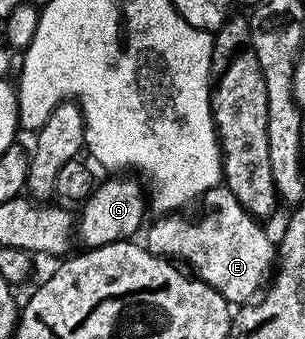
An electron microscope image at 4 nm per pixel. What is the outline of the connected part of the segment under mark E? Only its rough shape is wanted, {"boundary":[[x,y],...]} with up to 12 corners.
{"boundary":[[223,185],[164,213],[148,251],[189,263],[230,305],[255,300],[274,239]]}

